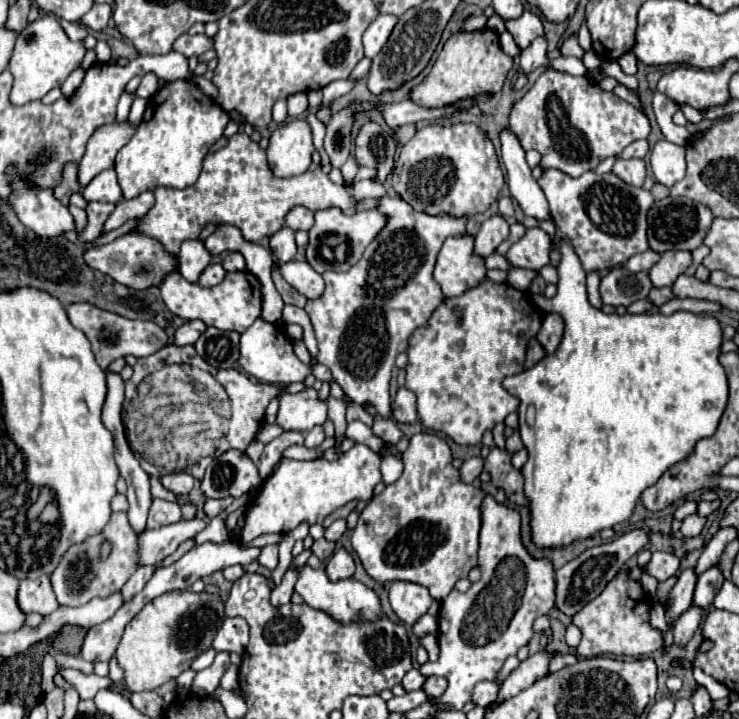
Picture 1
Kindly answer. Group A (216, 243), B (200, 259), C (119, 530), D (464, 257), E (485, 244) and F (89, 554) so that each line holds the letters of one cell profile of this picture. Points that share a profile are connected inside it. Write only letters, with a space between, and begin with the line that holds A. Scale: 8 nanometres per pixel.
A
B
C F
D
E

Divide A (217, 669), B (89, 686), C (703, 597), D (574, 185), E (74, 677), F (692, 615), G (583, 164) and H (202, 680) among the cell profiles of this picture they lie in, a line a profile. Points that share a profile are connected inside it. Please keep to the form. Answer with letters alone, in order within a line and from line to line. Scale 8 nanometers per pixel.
A H
B E
C
D
F
G

